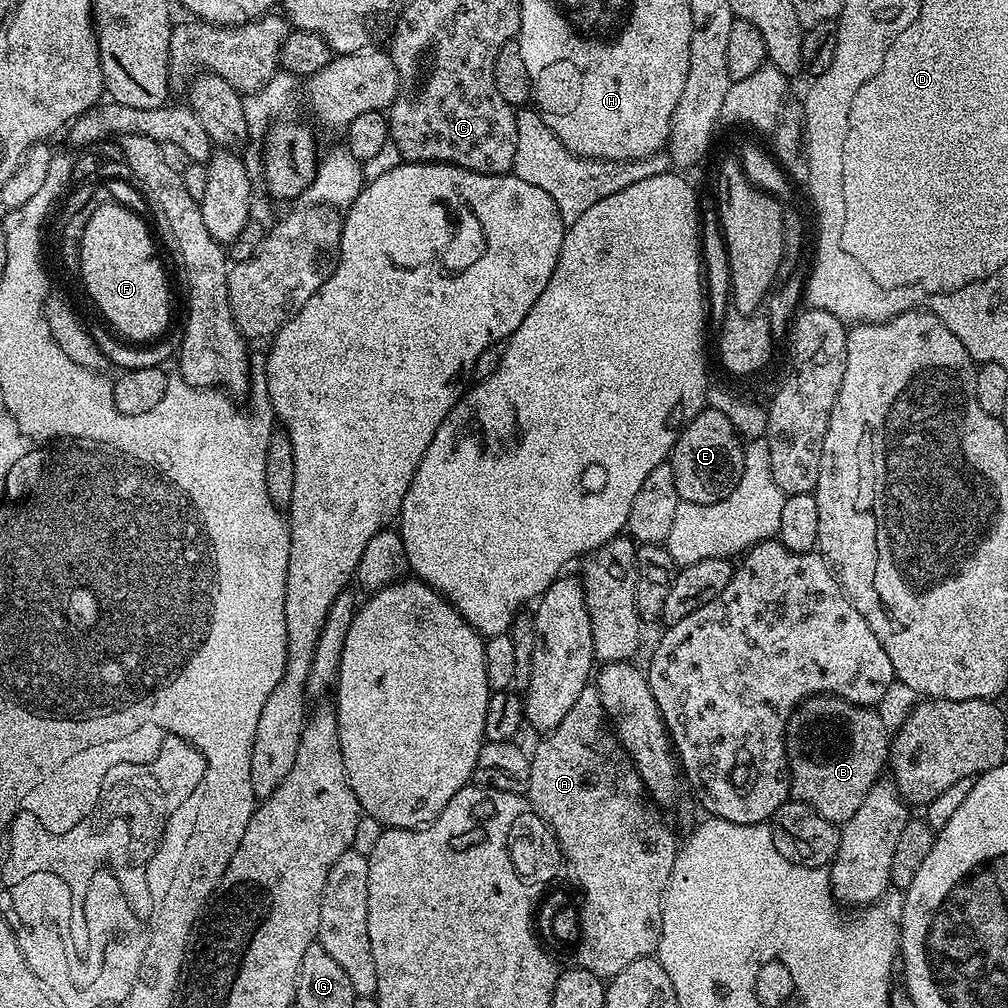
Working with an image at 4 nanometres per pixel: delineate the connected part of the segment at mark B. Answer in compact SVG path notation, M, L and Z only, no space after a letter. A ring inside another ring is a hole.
M809 696L795 708L788 719L784 741L788 755L788 777L792 779L791 795L803 804L808 804L822 818L830 823L843 826L847 820L858 814L862 798L870 794L876 781L881 779L883 770L890 760L890 728L884 725L877 709L862 704L851 704L841 696Z

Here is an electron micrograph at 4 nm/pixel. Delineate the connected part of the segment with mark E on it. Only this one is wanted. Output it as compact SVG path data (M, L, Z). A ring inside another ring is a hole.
M705 406L696 417L680 431L672 448L670 465L673 468L675 489L681 501L712 504L728 495L738 486L744 470L742 437L726 415Z

